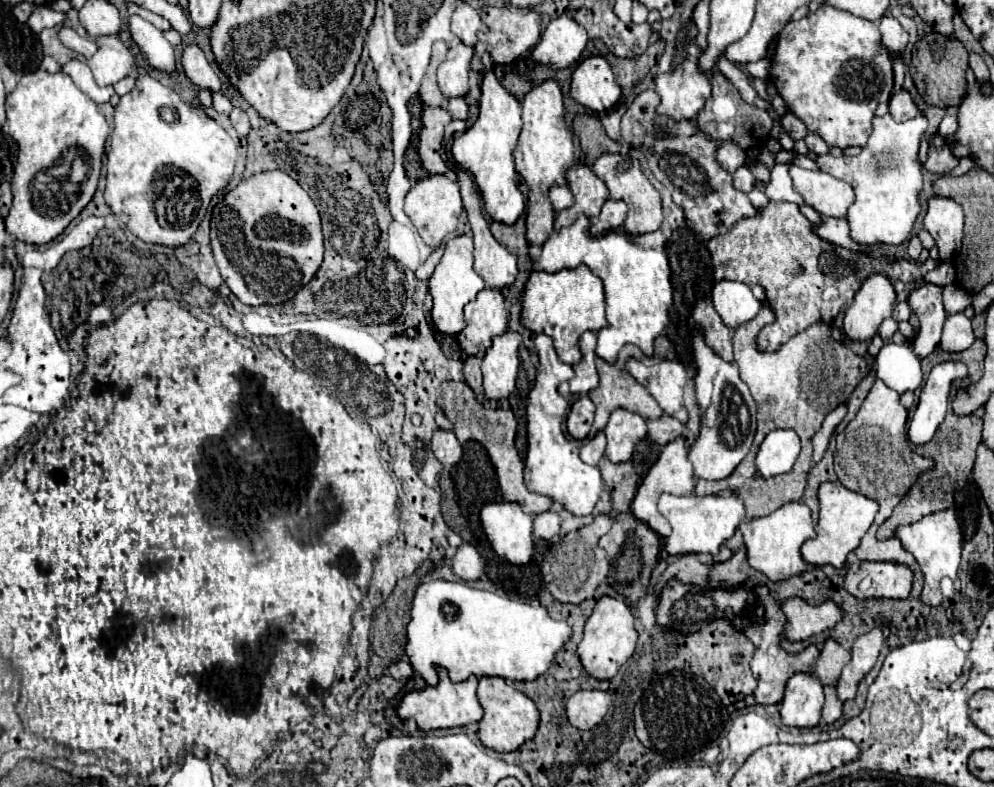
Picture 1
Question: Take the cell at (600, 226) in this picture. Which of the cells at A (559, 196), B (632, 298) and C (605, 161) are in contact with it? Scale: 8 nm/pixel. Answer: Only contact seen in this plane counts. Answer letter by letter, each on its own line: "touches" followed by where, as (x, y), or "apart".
A: apart
B: touches (600, 234)
C: touches (625, 204)

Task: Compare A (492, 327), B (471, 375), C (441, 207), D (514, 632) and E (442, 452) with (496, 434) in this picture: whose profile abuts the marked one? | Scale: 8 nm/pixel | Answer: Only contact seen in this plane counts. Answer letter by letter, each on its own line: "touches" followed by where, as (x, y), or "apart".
A: apart
B: touches (472, 391)
C: apart
D: apart
E: touches (457, 437)

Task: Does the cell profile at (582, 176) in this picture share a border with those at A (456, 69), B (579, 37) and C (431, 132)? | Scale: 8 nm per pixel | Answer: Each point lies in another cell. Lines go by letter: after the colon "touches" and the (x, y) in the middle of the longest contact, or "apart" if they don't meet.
A: apart
B: apart
C: apart

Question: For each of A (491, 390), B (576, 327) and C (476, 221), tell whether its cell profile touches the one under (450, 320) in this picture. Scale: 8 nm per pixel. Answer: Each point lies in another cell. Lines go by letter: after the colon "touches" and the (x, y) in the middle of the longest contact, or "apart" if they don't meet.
A: apart
B: apart
C: touches (473, 261)

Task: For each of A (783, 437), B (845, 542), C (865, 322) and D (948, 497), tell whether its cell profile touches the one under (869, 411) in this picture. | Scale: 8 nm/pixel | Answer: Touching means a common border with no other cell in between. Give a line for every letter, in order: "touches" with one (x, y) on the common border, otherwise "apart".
A: apart
B: touches (863, 496)
C: apart
D: touches (907, 493)

